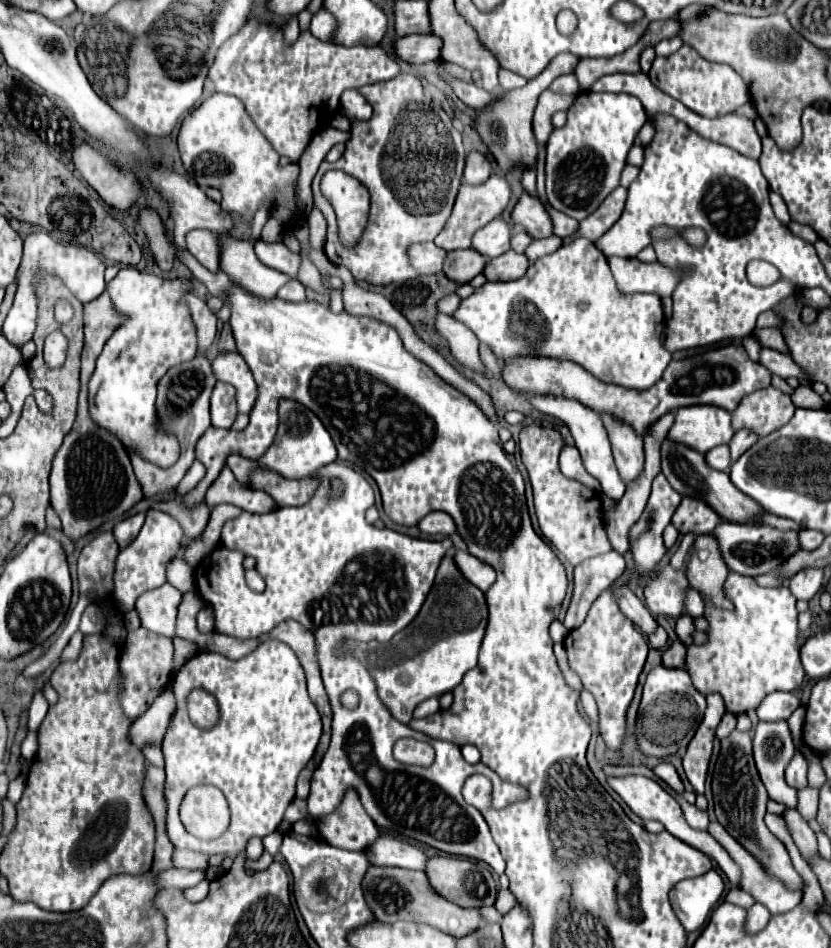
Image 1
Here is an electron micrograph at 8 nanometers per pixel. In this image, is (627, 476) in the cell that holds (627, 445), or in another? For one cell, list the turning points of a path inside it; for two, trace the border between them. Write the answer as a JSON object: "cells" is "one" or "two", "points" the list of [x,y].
{"cells":"one","points":[[631,465]]}

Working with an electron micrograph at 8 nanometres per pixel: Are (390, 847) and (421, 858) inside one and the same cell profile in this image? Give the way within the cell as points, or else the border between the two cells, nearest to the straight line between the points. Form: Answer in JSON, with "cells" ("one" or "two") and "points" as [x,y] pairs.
{"cells":"one","points":[[405,855]]}

